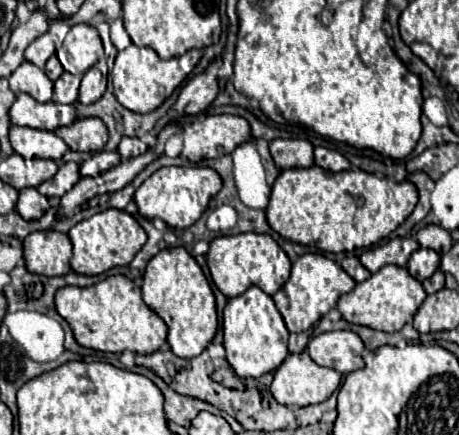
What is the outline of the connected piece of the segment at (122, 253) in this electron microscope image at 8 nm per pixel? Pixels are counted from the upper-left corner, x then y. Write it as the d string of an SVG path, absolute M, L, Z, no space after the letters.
M115 208L99 212L87 220L81 220L69 230L69 238L73 244L71 268L77 274L87 274L87 276L103 274L115 266L127 266L147 242L147 234L137 224L137 220L129 216L125 210L115 210Z

